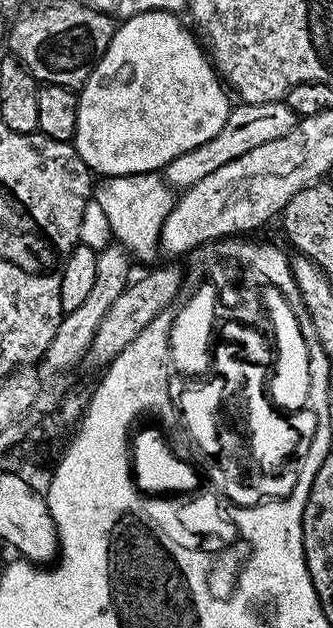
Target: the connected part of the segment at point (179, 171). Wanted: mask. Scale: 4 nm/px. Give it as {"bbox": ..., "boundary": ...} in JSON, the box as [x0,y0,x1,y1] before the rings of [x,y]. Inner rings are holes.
{"bbox":[162,101,298,188],"boundary":[[[287,101],[267,102],[266,104],[240,104],[232,108],[229,118],[222,130],[212,140],[208,140],[200,147],[178,156],[162,170],[163,177],[169,183],[177,182],[180,188],[187,188],[198,184],[202,176],[210,176],[210,172],[222,168],[222,164],[230,164],[238,156],[246,156],[254,148],[267,144],[269,140],[278,140],[278,136],[286,136],[296,127],[298,119],[294,111],[289,108]]]}

